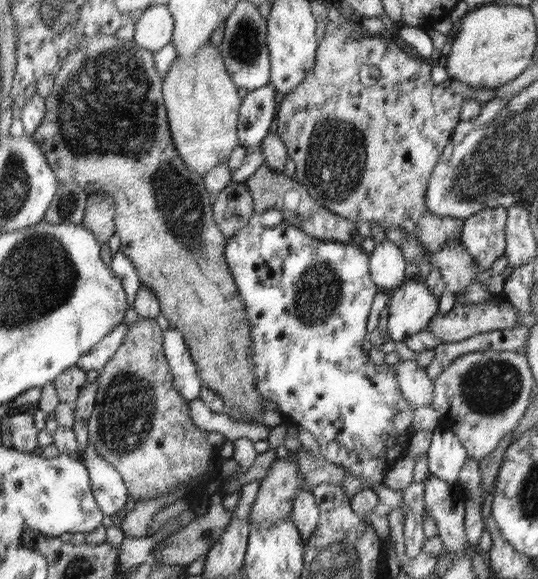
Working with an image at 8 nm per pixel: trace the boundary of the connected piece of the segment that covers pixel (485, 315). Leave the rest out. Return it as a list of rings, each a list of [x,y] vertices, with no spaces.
[[[496,294],[495,298],[479,303],[461,303],[457,302],[453,308],[446,314],[438,312],[431,319],[430,326],[427,331],[430,331],[442,343],[460,342],[470,337],[481,333],[492,332],[495,330],[503,331],[504,329],[512,329],[517,327],[518,309],[510,305],[504,295]]]

